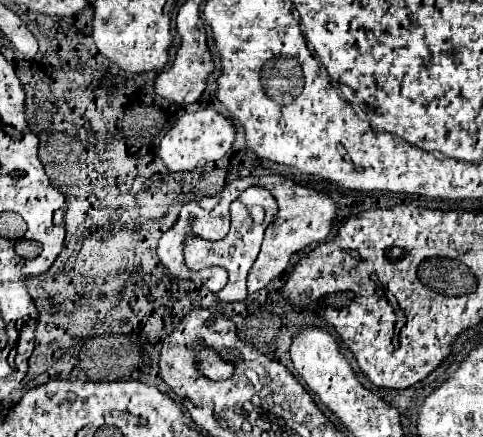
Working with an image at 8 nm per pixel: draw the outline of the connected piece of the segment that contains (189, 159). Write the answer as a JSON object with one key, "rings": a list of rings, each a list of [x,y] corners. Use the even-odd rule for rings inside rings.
{"rings":[[[204,108],[192,114],[184,114],[178,122],[170,128],[170,132],[160,142],[160,158],[172,172],[180,170],[194,170],[202,160],[220,160],[232,148],[236,130],[230,118],[218,114],[212,108]]]}

